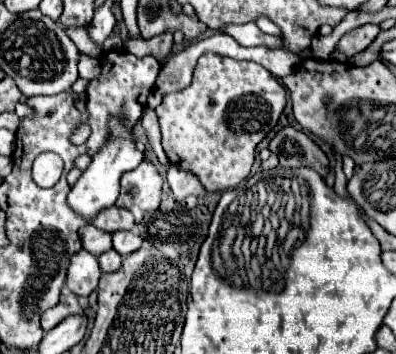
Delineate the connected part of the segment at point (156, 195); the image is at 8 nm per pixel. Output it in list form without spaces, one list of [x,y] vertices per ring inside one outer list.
[[[145,157],[137,169],[127,171],[121,177],[121,195],[115,205],[130,210],[136,223],[140,223],[147,213],[155,213],[159,209],[161,185],[163,177],[159,175],[157,167]]]

